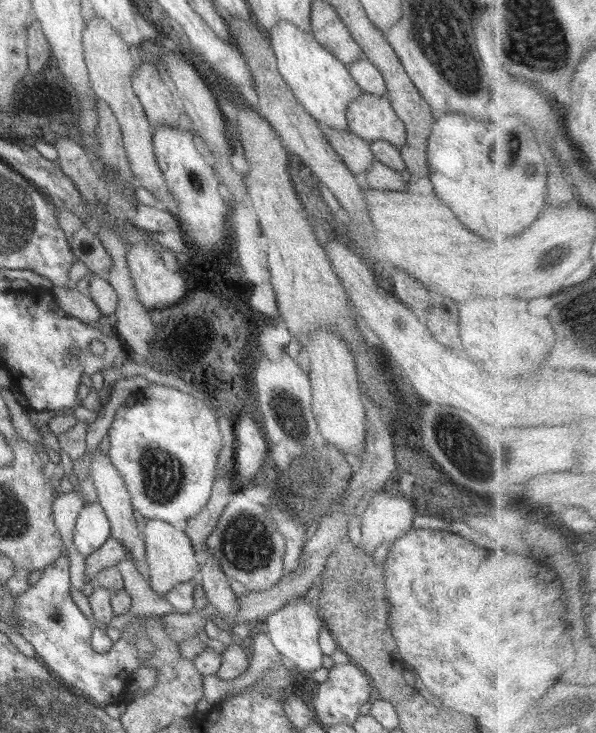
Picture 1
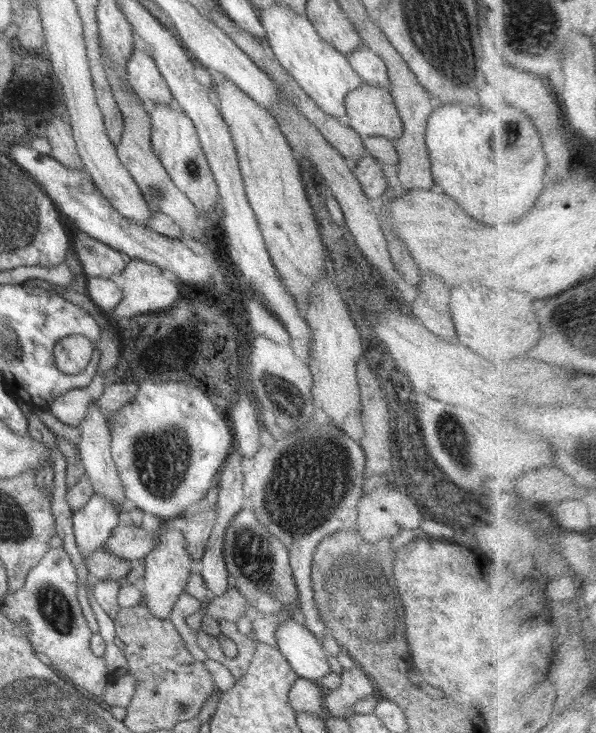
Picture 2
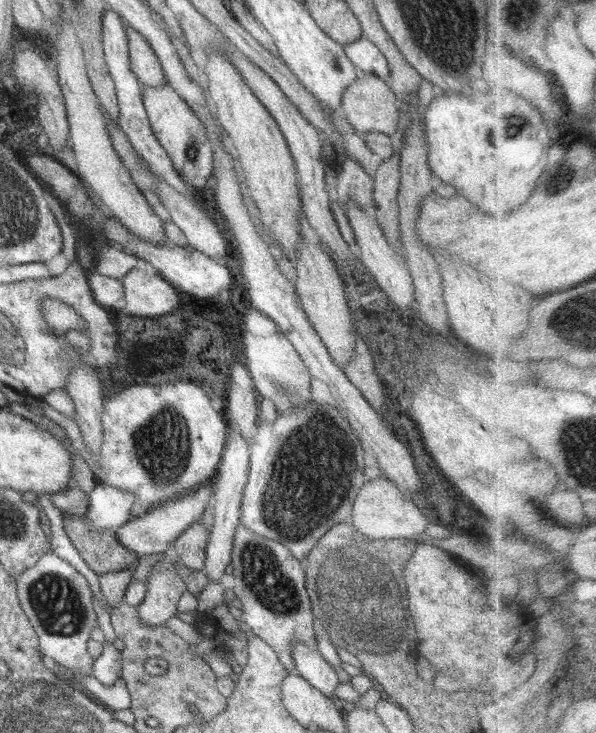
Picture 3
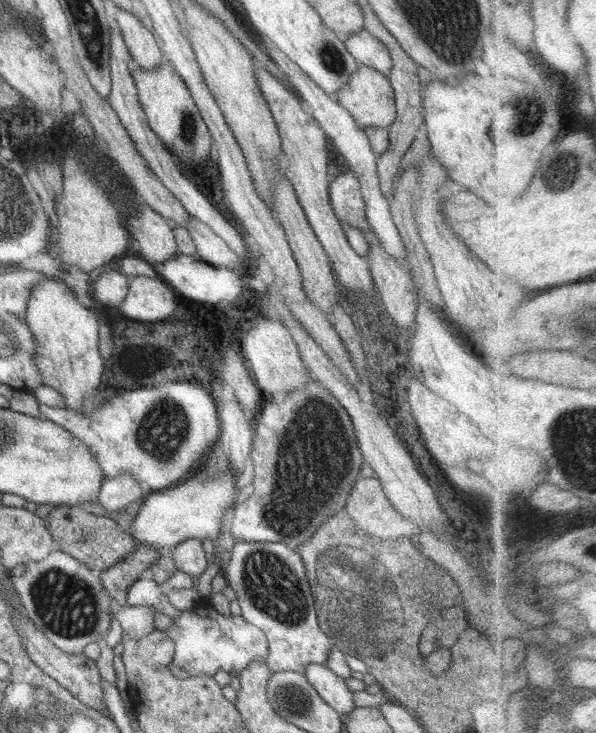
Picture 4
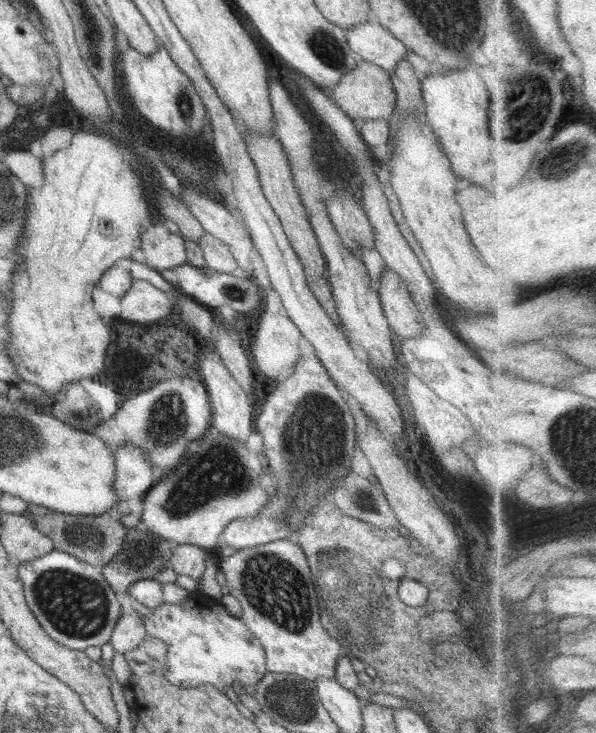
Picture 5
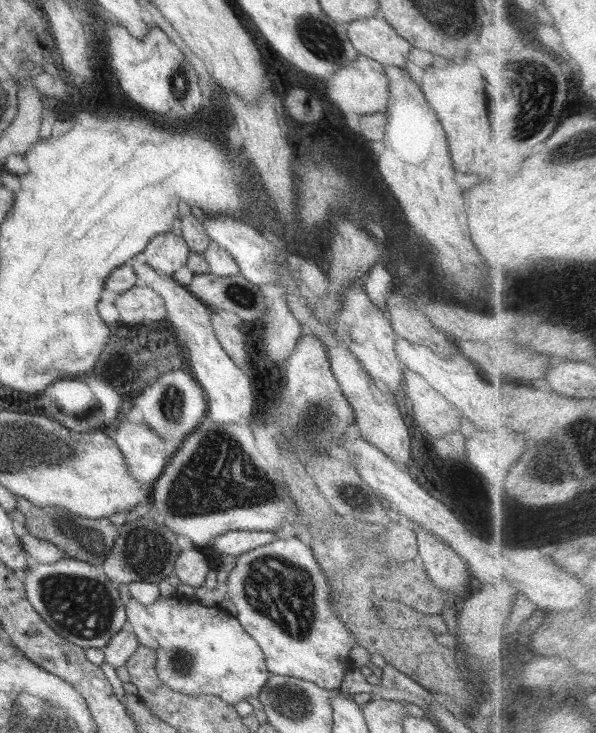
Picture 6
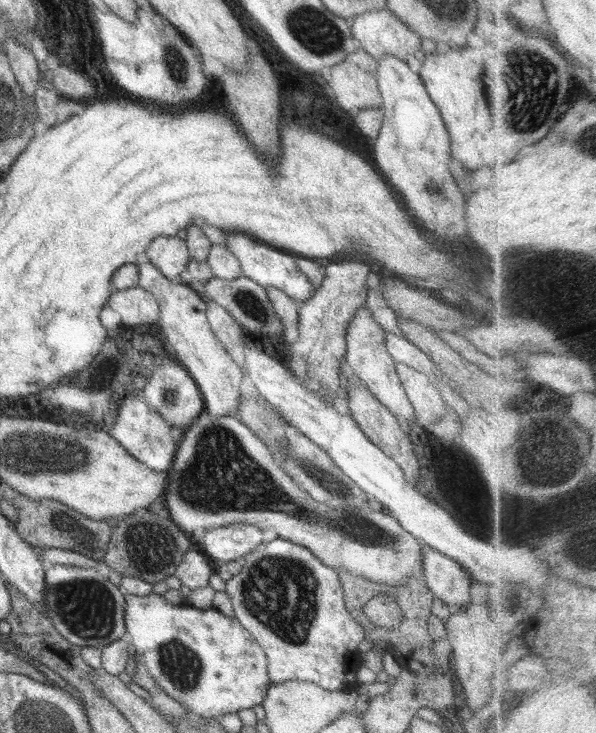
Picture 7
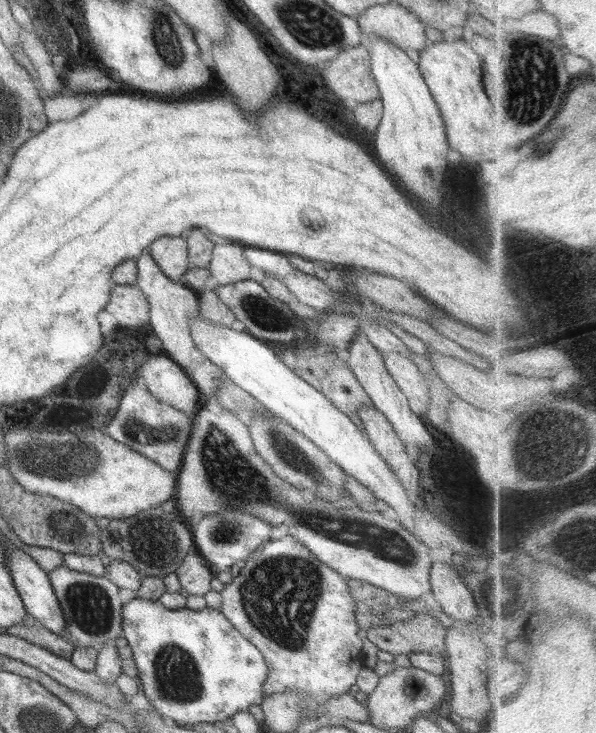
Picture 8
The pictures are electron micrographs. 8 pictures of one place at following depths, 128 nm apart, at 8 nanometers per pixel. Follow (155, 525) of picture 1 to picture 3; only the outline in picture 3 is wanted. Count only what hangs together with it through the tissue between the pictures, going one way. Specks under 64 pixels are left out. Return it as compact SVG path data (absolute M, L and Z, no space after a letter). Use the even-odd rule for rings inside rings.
M165 554L153 567L146 579L146 596L137 606L142 622L150 626L164 625L166 620L175 616L177 604L187 591L186 583L176 572L178 556Z

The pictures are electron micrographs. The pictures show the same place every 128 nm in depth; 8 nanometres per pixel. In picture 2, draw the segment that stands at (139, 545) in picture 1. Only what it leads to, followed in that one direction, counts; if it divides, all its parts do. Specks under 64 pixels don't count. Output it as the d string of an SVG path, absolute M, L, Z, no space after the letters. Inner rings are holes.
M92 399L88 403L87 414L78 426L82 434L80 443L78 443L79 455L85 472L90 478L94 492L104 495L106 501L112 501L116 505L116 509L118 509L118 514L121 514L128 511L131 505L126 496L124 496L124 484L120 480L120 474L116 470L116 464L114 464L110 452L111 434L108 430L108 425L106 425L109 417L102 413L102 411L98 411L98 407L95 406L94 402L96 402L96 399Z

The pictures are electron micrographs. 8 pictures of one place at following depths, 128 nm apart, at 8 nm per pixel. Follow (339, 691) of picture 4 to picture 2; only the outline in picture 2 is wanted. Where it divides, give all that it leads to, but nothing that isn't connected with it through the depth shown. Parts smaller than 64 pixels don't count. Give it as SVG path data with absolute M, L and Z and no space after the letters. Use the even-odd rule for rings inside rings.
M293 615L288 620L282 620L274 638L277 650L298 677L320 684L331 672L328 654L320 640L304 626L302 618Z

